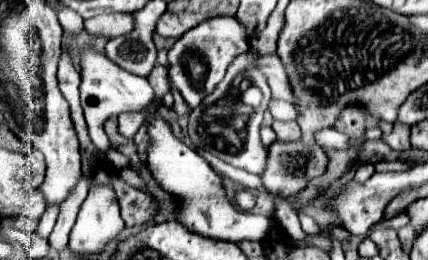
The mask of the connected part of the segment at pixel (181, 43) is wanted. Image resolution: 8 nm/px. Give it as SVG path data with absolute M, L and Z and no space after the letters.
M212 16L184 32L174 46L168 50L168 76L172 86L180 90L190 108L200 106L202 98L214 90L214 86L224 78L230 62L234 62L242 52L250 50L250 40L246 26L236 16Z

